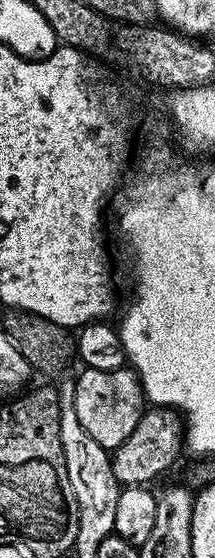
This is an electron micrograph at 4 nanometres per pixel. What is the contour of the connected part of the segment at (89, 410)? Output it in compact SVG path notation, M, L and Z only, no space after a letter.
M124 366L113 370L93 370L84 367L83 373L75 380L75 409L77 418L81 418L81 426L89 430L89 438L93 438L102 448L114 450L137 430L137 422L145 411L145 397L139 377L130 367Z

